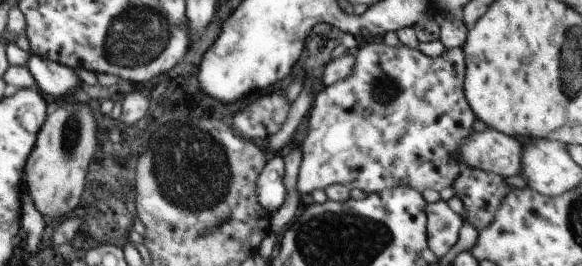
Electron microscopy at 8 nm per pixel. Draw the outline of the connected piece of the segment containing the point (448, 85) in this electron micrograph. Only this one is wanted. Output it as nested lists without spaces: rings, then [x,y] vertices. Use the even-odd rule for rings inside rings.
[[[371,39],[364,47],[356,48],[353,51],[355,63],[353,71],[346,78],[333,83],[330,87],[326,86],[313,101],[312,109],[309,111],[308,133],[304,139],[301,152],[302,161],[299,167],[297,187],[298,195],[311,194],[312,192],[322,191],[325,187],[334,184],[346,185],[349,189],[360,189],[367,194],[382,192],[387,188],[397,187],[413,187],[421,194],[426,189],[433,189],[441,192],[443,189],[452,186],[454,180],[460,175],[463,170],[462,157],[454,157],[454,153],[458,151],[458,147],[462,147],[462,141],[466,137],[470,137],[473,130],[473,123],[477,117],[472,111],[468,101],[466,101],[464,93],[464,77],[466,77],[466,61],[462,47],[446,49],[442,55],[438,57],[428,57],[424,55],[418,48],[410,49],[406,45],[396,45],[390,47],[385,45],[381,39]]]

